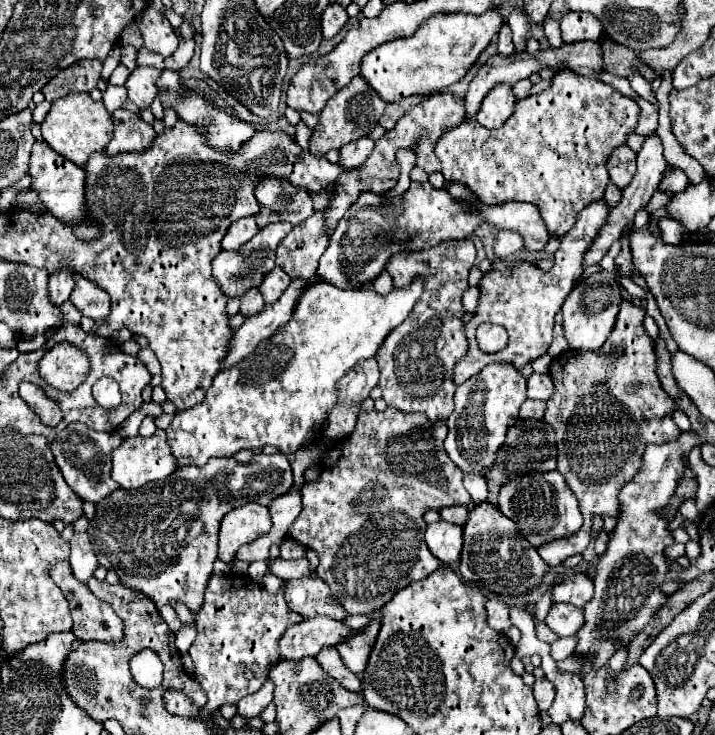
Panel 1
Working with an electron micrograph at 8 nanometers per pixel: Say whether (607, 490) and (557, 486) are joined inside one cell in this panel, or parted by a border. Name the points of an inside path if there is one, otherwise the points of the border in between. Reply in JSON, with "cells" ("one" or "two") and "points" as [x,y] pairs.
{"cells":"two","points":[[537,548],[540,548],[541,545],[549,541],[573,536],[581,528],[584,521],[575,492],[569,487],[565,476],[560,470],[556,470]]}

